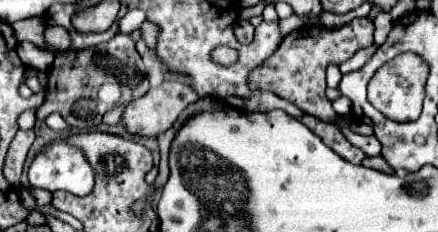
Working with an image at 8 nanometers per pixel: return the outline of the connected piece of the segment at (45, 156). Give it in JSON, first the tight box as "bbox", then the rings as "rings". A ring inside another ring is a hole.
{"bbox":[29,139,95,195],"rings":[[[55,139],[55,141],[47,143],[45,147],[41,147],[37,151],[37,155],[33,157],[31,167],[29,167],[29,183],[33,187],[41,187],[41,189],[47,189],[51,193],[57,189],[63,189],[63,191],[69,191],[73,195],[89,195],[93,191],[95,173],[87,161],[85,153],[79,147],[69,145],[61,139]]]}

